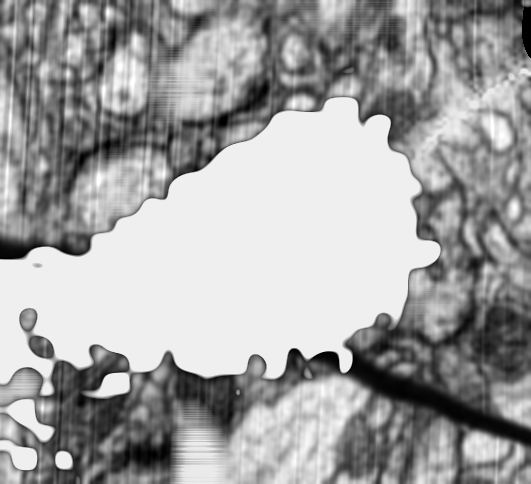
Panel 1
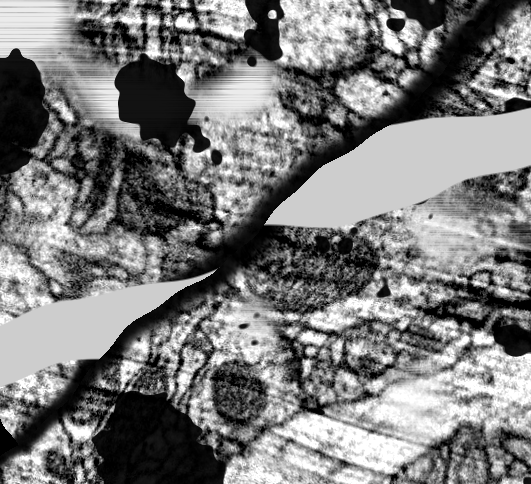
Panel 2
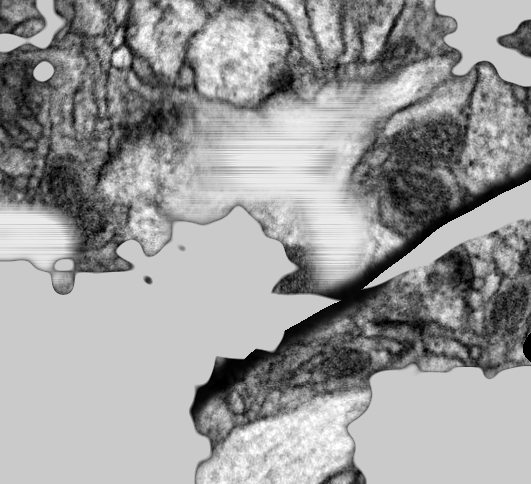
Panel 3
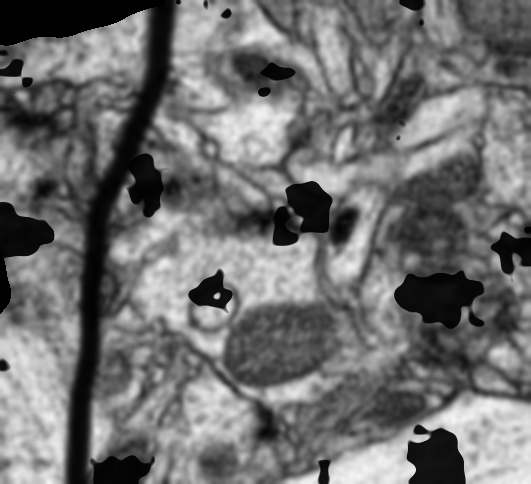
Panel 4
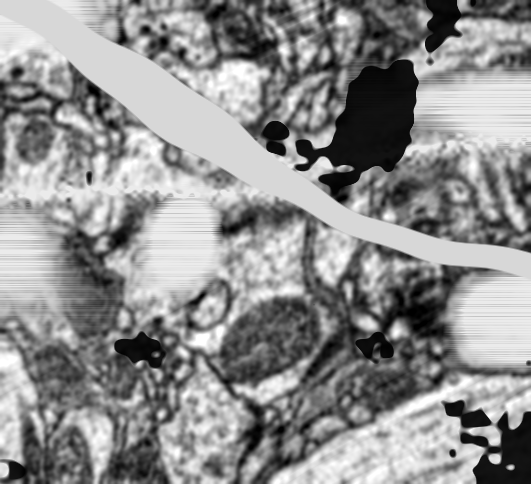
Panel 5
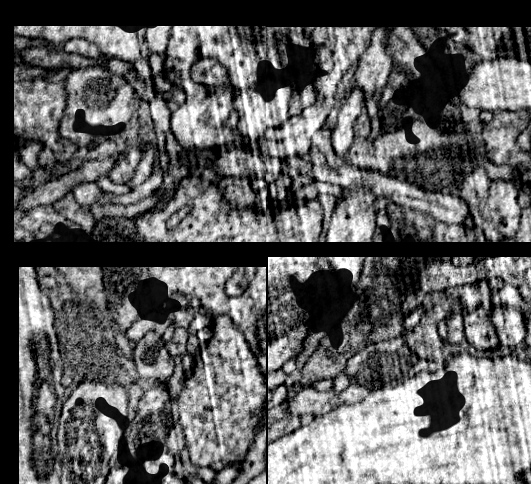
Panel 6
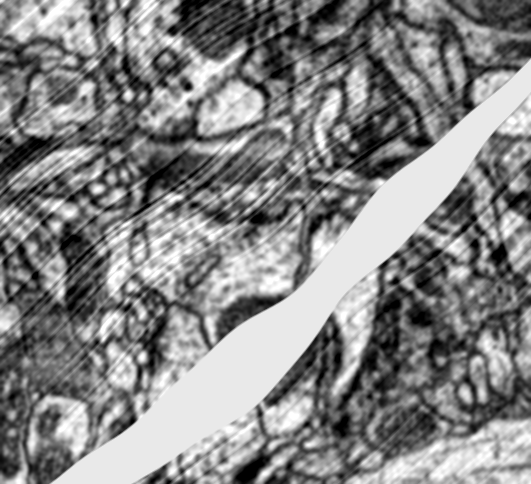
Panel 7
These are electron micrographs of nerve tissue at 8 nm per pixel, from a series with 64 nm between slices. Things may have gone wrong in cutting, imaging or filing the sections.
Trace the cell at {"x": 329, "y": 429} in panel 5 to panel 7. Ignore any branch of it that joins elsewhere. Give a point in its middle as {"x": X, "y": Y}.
{"x": 332, "y": 461}

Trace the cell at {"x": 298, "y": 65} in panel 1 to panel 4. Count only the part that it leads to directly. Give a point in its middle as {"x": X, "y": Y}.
{"x": 334, "y": 49}

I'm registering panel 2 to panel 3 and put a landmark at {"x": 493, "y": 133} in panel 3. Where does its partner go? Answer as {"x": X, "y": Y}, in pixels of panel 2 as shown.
{"x": 515, "y": 59}

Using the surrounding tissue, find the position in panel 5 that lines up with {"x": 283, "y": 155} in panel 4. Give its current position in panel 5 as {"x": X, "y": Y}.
{"x": 263, "y": 113}

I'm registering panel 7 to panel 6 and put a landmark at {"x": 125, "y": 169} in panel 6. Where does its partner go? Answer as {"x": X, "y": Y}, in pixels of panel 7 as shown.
{"x": 88, "y": 165}

